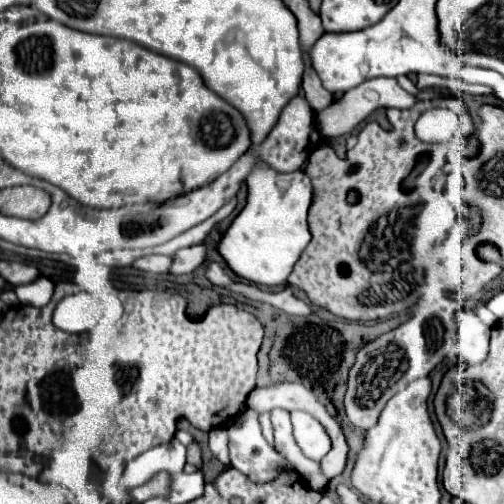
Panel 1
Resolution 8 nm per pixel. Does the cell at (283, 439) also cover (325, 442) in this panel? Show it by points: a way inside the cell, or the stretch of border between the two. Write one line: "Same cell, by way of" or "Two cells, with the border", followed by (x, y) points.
Two cells, with the border (290, 412), (290, 418), (293, 426), (293, 435), (295, 436), (295, 441), (297, 442), (297, 445), (299, 445), (301, 451), (309, 459), (320, 462)

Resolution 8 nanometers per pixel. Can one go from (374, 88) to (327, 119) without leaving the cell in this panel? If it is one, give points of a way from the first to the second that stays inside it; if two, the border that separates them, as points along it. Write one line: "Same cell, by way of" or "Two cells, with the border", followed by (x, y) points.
Same cell, by way of (358, 93)

